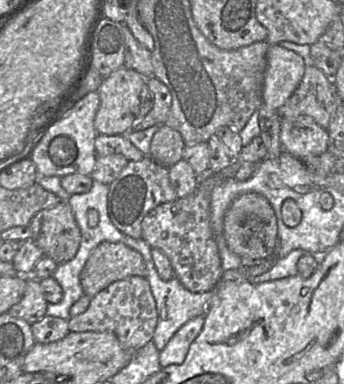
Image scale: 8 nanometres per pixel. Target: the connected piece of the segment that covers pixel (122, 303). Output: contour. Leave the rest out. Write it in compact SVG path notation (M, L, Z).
M131 276L111 283L93 296L84 313L68 319L68 328L74 333L112 332L123 348L137 352L153 340L157 322L156 301L147 278Z

